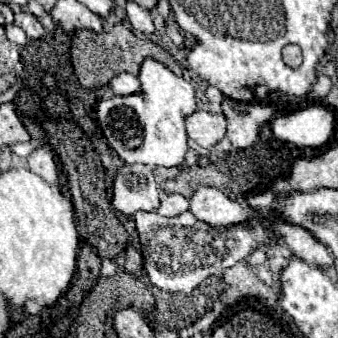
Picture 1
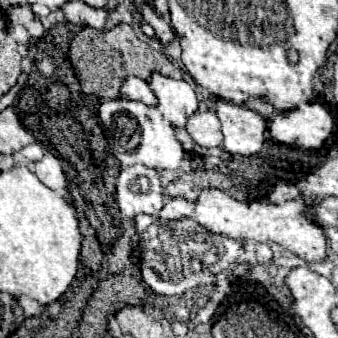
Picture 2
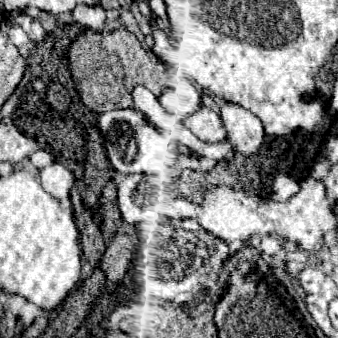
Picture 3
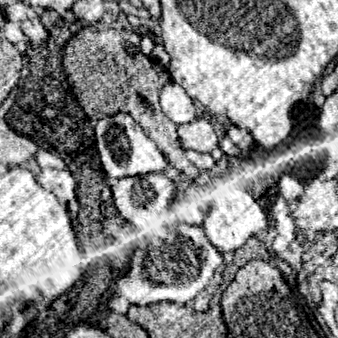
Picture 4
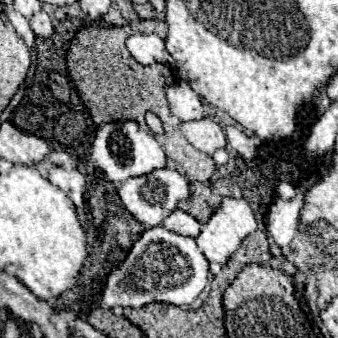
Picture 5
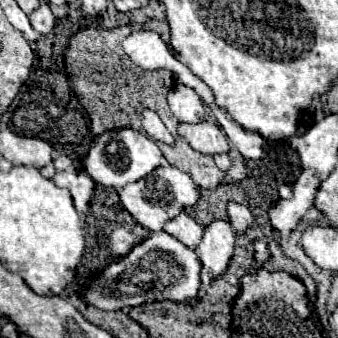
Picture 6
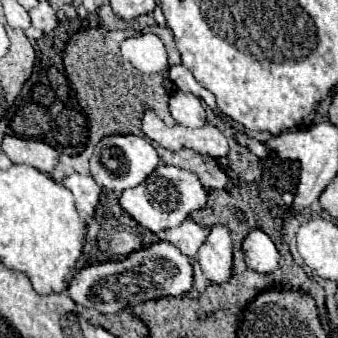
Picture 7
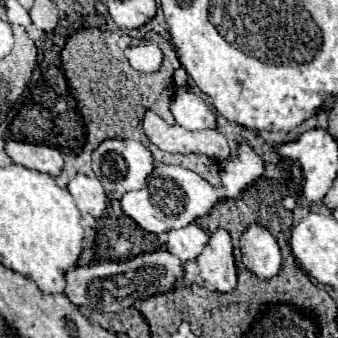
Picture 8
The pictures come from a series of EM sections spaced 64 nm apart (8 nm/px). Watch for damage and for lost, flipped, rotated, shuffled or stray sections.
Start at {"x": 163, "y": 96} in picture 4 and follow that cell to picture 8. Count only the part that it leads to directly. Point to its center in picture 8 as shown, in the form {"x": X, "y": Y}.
{"x": 190, "y": 112}

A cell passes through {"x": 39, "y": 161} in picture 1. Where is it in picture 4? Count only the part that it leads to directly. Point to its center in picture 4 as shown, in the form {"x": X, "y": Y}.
{"x": 62, "y": 183}

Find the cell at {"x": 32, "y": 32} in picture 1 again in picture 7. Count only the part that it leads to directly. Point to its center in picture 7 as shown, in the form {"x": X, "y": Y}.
{"x": 43, "y": 18}

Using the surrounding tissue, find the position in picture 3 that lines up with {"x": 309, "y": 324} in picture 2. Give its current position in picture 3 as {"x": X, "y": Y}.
{"x": 310, "y": 319}

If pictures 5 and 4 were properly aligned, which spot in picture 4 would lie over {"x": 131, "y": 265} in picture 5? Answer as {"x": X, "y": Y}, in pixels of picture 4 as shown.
{"x": 136, "y": 261}

